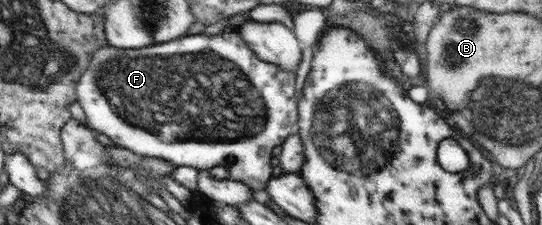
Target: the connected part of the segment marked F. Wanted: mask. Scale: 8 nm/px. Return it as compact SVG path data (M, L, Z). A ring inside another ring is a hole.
M226 29L217 35L187 34L176 40L140 49L102 46L93 53L88 71L84 73L78 83L78 102L87 115L87 126L96 131L97 135L102 133L102 135L108 136L116 147L128 149L135 155L144 158L162 159L171 165L176 165L176 167L193 167L197 170L224 167L228 169L228 179L242 182L256 191L266 188L266 183L262 183L262 181L268 181L268 179L272 181L272 165L270 165L272 151L270 149L274 149L278 145L282 146L288 135L292 133L292 125L298 122L296 105L299 103L296 101L296 87L294 85L296 85L296 71L286 71L272 62L264 61L252 51L237 29ZM160 83L168 83L168 89L158 87Z

